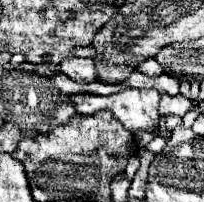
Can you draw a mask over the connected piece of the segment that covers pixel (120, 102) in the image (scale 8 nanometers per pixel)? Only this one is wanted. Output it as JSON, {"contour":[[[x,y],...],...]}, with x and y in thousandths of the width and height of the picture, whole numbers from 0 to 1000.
{"contour":[[[623,436],[539,475],[368,465],[348,475],[368,554],[397,574],[446,574],[495,545],[534,545],[613,644],[721,644],[779,604],[779,455],[760,441]]]}

